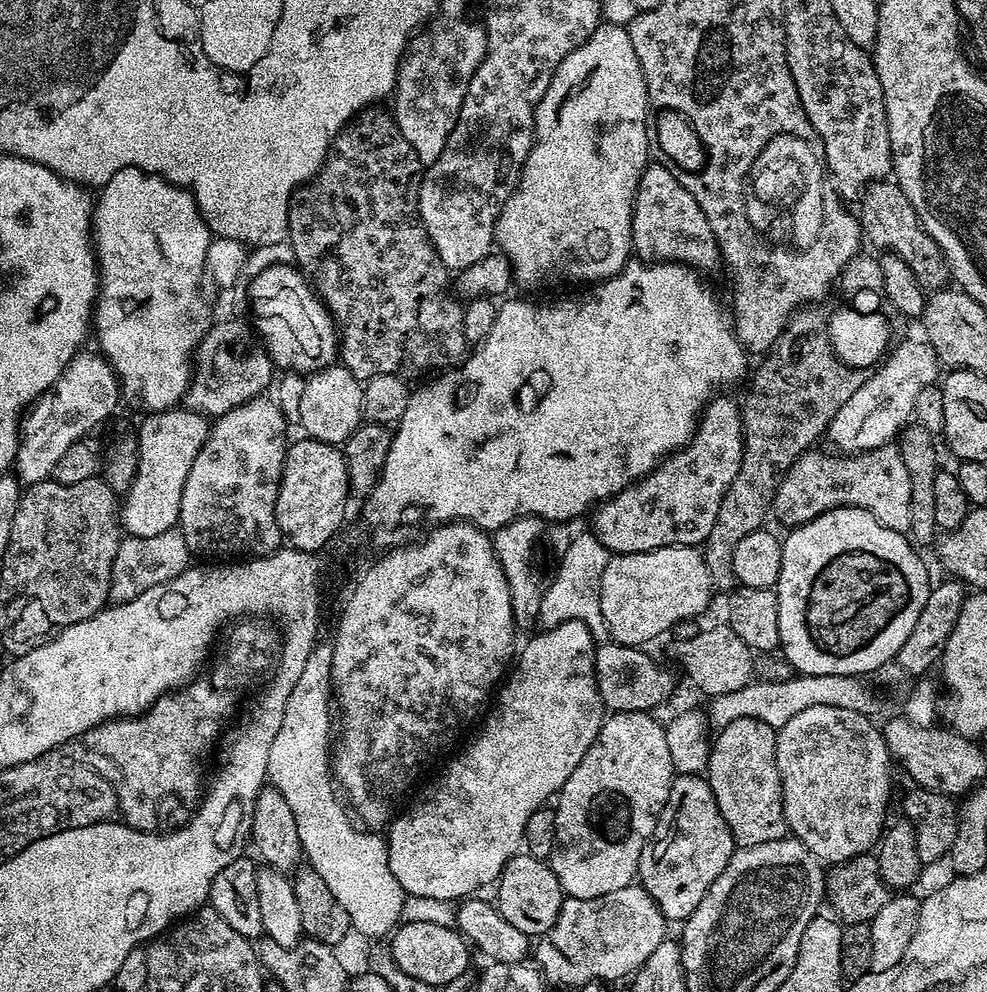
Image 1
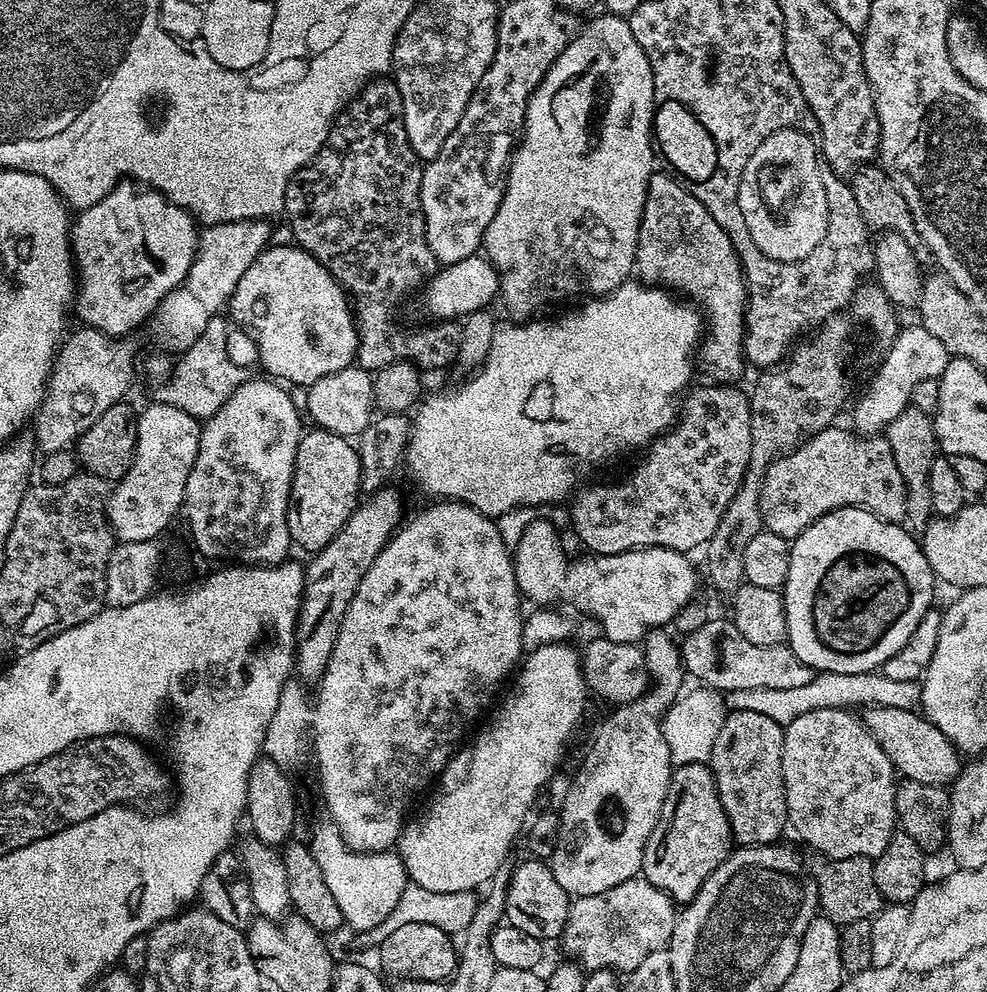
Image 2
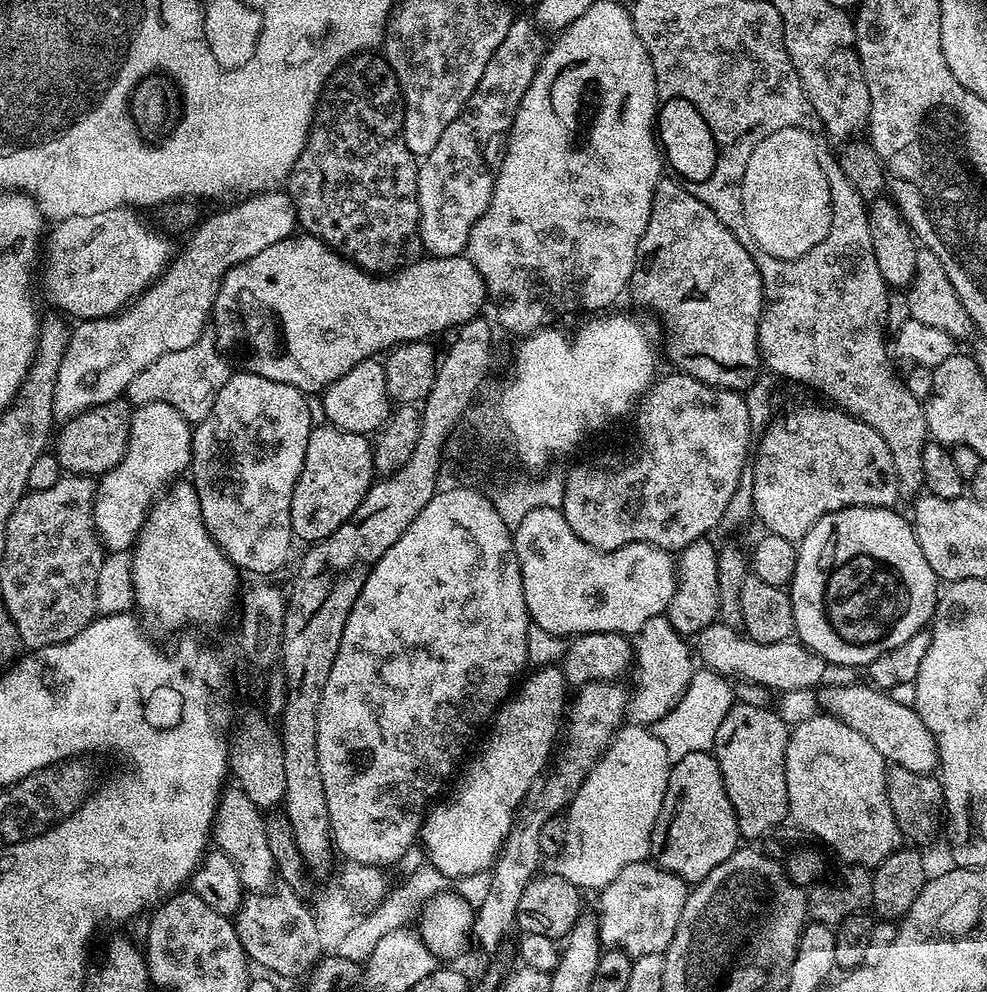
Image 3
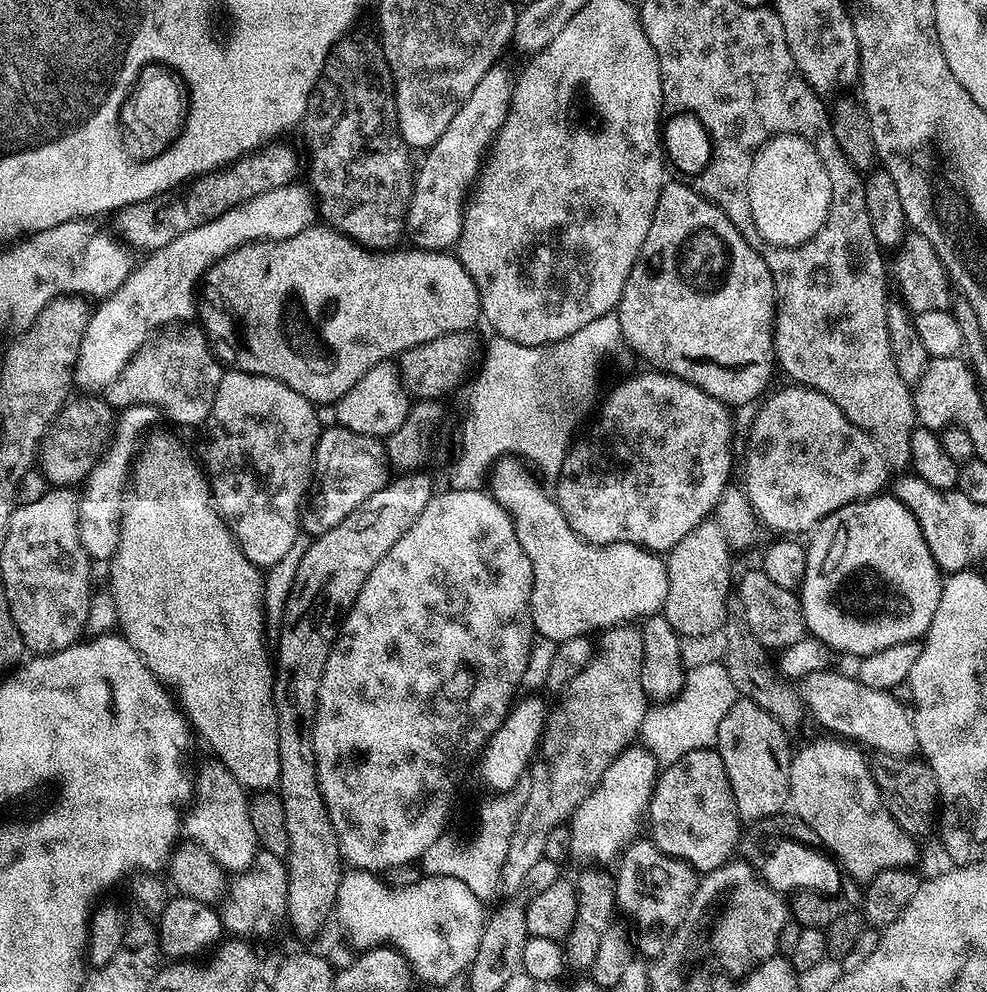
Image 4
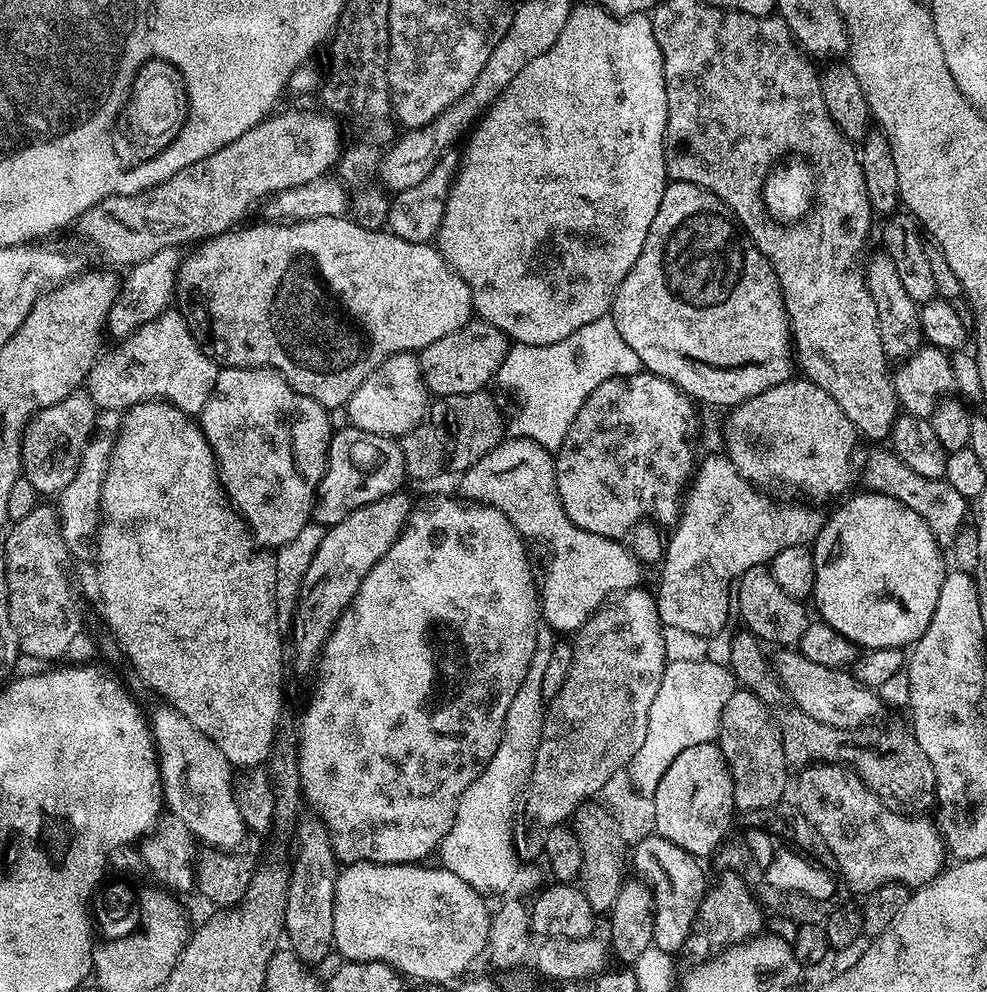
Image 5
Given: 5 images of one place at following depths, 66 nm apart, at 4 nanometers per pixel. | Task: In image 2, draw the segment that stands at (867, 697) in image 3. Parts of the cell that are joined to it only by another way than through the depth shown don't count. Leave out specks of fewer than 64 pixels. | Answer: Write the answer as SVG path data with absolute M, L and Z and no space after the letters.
M872 708L863 709L862 719L870 734L886 750L893 768L905 780L919 784L939 784L948 786L960 775L962 756L952 744L950 738L925 719L919 711L911 712L908 708Z

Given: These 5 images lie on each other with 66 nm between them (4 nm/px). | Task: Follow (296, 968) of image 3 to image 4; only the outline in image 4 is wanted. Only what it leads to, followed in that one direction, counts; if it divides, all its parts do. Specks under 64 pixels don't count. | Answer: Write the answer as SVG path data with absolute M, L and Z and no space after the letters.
M257 851L251 868L227 881L218 911L225 933L238 938L270 935L280 923L285 923L288 914L288 869L285 861L269 852Z

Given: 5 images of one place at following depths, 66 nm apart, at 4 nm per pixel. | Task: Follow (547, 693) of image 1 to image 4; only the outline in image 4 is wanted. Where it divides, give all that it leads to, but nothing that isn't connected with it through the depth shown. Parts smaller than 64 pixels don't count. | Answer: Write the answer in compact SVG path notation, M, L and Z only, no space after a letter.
M528 694L528 697L517 699L508 709L508 716L498 726L498 730L488 739L488 744L481 752L478 761L480 776L484 784L496 794L508 794L516 783L525 779L526 773L540 746L540 737L544 734L544 724L548 721L549 705L539 700L539 695Z

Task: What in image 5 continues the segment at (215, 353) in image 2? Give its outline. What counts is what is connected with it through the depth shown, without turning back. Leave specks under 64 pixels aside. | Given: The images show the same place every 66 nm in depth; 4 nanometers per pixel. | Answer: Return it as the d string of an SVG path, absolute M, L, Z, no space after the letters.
M175 310L155 316L141 328L135 328L117 344L120 345L109 356L101 355L88 370L86 390L97 409L120 414L142 400L162 400L189 414L199 414L204 409L206 398L210 398L210 390L214 390L218 368L213 357L205 349L205 353L200 349L200 344L192 337L187 322Z

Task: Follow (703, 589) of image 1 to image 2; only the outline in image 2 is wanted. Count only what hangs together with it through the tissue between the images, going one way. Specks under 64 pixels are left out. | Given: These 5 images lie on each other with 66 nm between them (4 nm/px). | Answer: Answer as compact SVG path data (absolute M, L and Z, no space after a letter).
M536 520L520 536L520 541L514 544L514 574L516 575L516 585L520 588L520 595L525 601L533 600L531 603L536 606L564 606L560 604L569 604L572 608L577 608L580 612L585 612L588 616L593 616L600 623L603 639L613 640L614 642L626 642L627 644L640 644L644 637L652 629L663 629L671 625L676 619L676 615L683 608L689 607L693 603L692 595L696 592L696 568L688 561L689 557L683 552L678 552L668 548L634 548L628 552L610 554L609 556L597 556L593 554L584 554L581 560L568 560L564 553L564 544L560 541L560 536L556 533L556 528L548 520Z

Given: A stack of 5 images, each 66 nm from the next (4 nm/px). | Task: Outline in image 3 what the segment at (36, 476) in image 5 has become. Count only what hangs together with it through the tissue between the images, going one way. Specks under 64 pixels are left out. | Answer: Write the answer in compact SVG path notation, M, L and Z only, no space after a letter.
M113 402L78 414L73 420L63 421L61 428L64 429L54 436L54 459L57 465L65 473L93 478L99 478L118 466L118 462L124 457L124 451L128 449L132 413L133 409L127 403Z

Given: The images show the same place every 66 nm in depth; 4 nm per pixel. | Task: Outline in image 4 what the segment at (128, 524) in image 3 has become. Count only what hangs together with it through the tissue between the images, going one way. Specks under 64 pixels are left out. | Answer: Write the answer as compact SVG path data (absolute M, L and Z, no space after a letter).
M135 404L129 408L119 409L114 420L111 441L79 489L76 536L82 542L88 556L111 558L116 553L120 541L120 510L124 503L124 493L130 480L134 457L142 444L140 432L147 433L153 427L151 424L155 422L156 416L158 417L157 409L150 407L149 404Z

